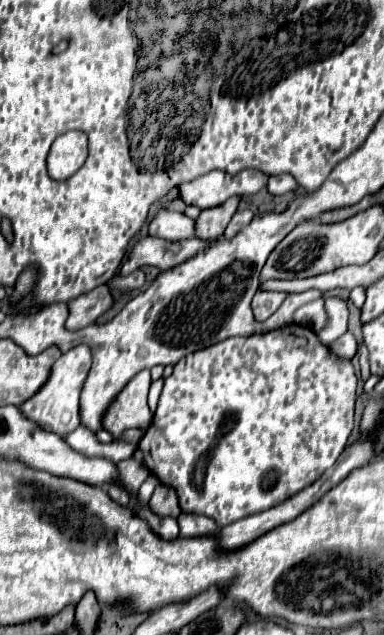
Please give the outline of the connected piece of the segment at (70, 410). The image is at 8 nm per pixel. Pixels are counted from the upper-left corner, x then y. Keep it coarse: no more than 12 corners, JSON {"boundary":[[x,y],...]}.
{"boundary":[[77,345],[51,367],[23,415],[65,439],[79,427],[79,391],[91,349]]}

